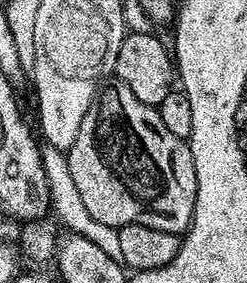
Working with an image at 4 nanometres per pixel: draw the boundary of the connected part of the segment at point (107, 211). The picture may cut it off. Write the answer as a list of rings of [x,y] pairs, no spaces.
[[[117,81],[114,87],[108,86],[98,90],[93,104],[87,109],[87,117],[83,117],[83,125],[79,125],[75,145],[71,145],[67,152],[75,190],[87,209],[89,219],[101,227],[119,228],[134,223],[184,236],[193,219],[197,192],[195,161],[188,142],[175,137],[175,133],[163,125],[163,117],[159,117],[157,108],[143,105],[127,85]]]

